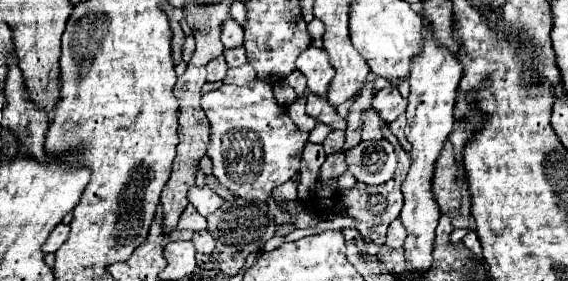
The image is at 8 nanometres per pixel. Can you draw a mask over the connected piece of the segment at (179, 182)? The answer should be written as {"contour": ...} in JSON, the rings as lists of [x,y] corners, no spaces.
{"contour":[[[188,109],[188,113],[180,113],[178,117],[178,135],[180,135],[180,143],[178,143],[178,155],[172,163],[172,173],[170,179],[166,183],[166,187],[162,189],[162,213],[164,213],[164,227],[166,233],[170,233],[172,229],[176,229],[178,217],[184,211],[184,207],[188,205],[188,189],[194,185],[196,179],[196,171],[198,171],[198,161],[200,157],[206,155],[206,147],[208,147],[208,139],[210,139],[210,121],[206,119],[206,115],[202,113],[202,109]]]}

